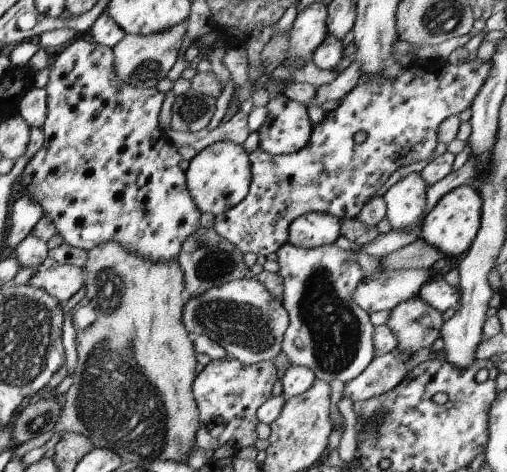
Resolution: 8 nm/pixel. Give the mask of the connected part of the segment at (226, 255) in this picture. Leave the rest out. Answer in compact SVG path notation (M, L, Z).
M198 226L192 235L182 241L176 261L182 270L184 292L192 297L202 295L211 287L218 287L229 281L253 277L238 249L224 241L213 228Z

